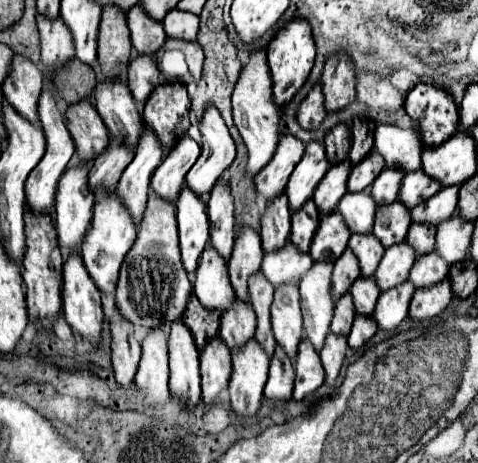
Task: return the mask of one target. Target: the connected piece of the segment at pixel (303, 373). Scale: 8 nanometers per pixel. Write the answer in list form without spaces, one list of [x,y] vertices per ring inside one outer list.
[[[302,339],[296,353],[296,385],[294,399],[302,401],[308,393],[316,391],[324,383],[324,367],[320,355],[314,351],[308,339]]]

